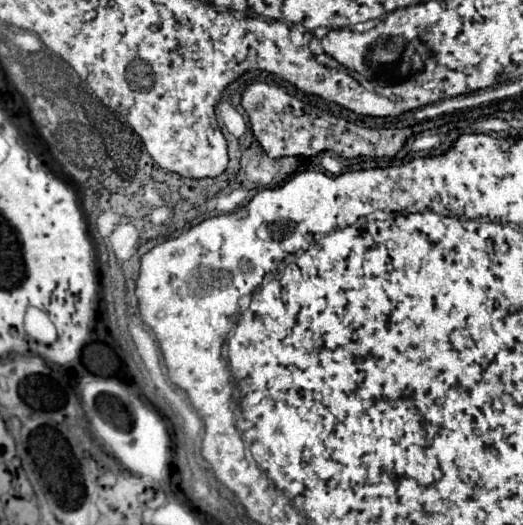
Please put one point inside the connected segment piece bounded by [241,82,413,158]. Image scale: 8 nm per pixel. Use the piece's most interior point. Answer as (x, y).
(284, 126)

